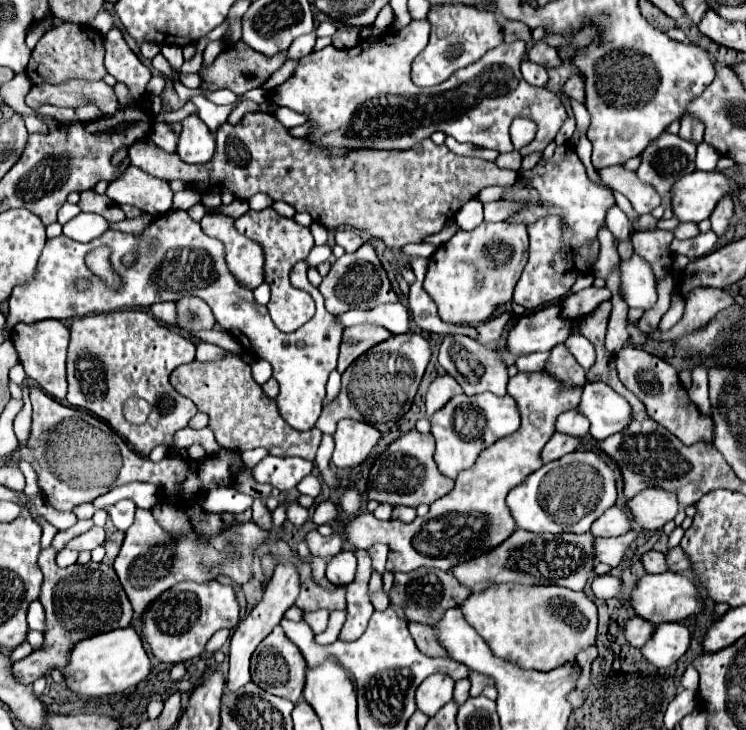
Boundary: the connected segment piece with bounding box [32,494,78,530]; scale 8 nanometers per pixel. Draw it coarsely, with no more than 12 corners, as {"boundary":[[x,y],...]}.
{"boundary":[[42,494],[32,498],[42,514],[58,530],[68,530],[78,522],[74,512],[58,512]]}

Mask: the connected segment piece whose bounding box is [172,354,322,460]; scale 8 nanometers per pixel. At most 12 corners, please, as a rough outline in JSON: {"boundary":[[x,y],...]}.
{"boundary":[[240,356],[192,362],[172,386],[218,444],[316,458],[322,432],[280,416]]}

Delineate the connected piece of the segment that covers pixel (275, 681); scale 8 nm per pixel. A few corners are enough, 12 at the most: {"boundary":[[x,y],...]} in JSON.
{"boundary":[[276,626],[252,654],[252,682],[298,702],[306,662]]}

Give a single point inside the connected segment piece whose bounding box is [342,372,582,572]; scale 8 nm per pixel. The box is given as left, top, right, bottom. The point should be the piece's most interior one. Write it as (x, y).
(471, 520)

